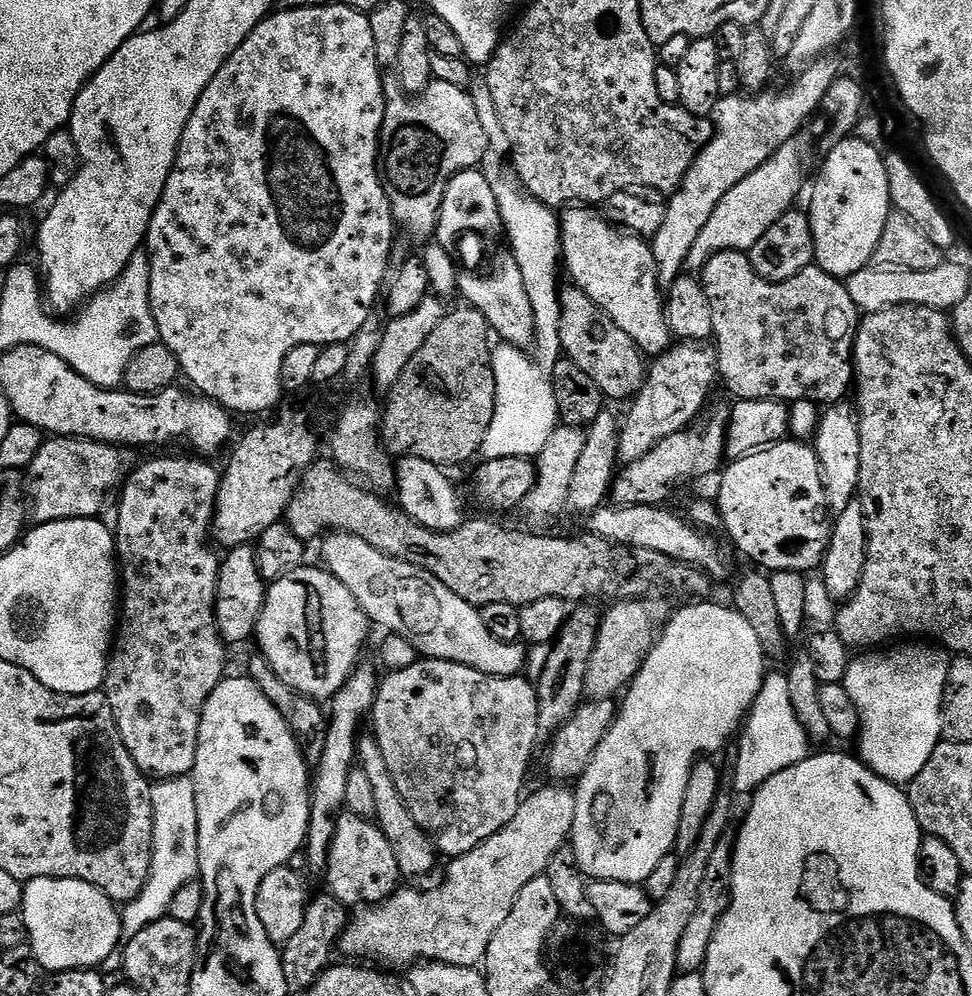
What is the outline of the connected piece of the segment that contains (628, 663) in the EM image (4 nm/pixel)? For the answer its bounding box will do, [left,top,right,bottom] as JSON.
[584,598,670,701]

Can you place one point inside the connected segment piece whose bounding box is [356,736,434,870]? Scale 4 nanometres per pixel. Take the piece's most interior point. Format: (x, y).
(412, 849)

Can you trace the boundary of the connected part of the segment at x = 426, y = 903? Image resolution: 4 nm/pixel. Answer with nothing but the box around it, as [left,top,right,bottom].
[338,786,576,968]

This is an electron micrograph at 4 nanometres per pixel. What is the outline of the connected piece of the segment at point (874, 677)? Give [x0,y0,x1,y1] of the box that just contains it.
[842,643,949,786]

